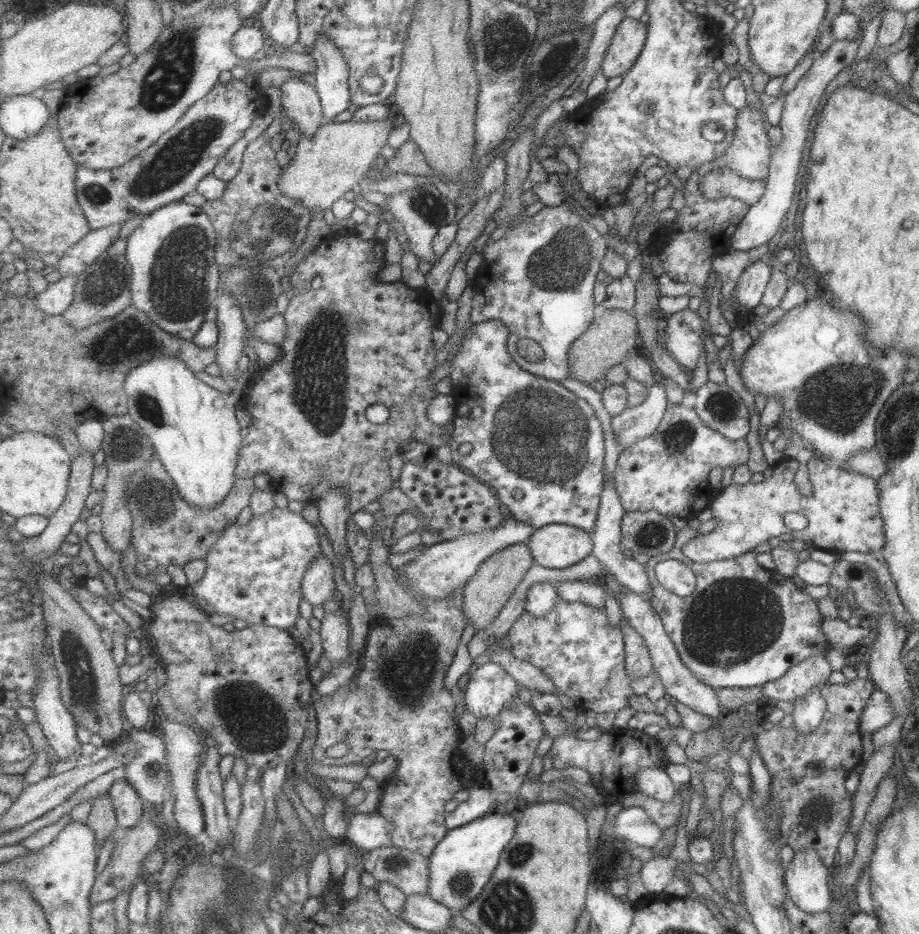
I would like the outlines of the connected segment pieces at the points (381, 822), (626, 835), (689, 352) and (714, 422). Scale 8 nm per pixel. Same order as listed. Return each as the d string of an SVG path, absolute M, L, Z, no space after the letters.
M379 809L373 812L354 812L350 817L348 836L364 851L392 846L394 824Z
M641 806L623 807L614 820L605 817L600 834L607 834L615 841L629 841L634 847L652 849L662 838L661 828Z
M683 309L667 316L663 325L668 333L668 338L664 341L665 347L672 353L676 362L693 374L700 354L704 352L702 320L698 311Z
M707 381L696 392L694 410L712 430L728 440L740 440L750 432L748 406L726 383Z

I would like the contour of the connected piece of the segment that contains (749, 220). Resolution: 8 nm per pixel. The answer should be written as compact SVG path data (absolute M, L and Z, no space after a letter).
M863 30L861 31L861 36L858 39L843 39L834 42L830 49L824 53L820 53L818 58L814 59L814 63L812 67L802 76L802 79L798 82L798 85L792 89L792 91L788 92L784 97L784 106L783 112L781 116L781 121L779 122L779 127L782 130L782 139L781 144L777 150L773 151L771 154L771 162L769 164L769 174L767 177L766 190L762 195L762 198L755 202L751 207L749 207L748 212L744 215L744 218L738 224L738 228L736 228L736 232L734 232L734 236L732 236L732 248L748 252L748 250L752 250L754 248L758 248L762 246L762 244L766 244L770 242L770 239L776 232L778 232L778 228L780 228L780 223L783 218L786 216L786 212L788 212L788 208L792 206L792 200L794 200L794 192L796 192L796 180L798 178L798 172L800 172L800 164L802 164L801 160L804 156L804 149L806 148L806 142L808 142L808 138L812 136L810 120L812 120L812 116L816 114L818 108L822 108L822 104L824 101L824 93L826 92L826 88L830 85L830 82L834 80L834 78L846 67L850 64L853 64L858 53L862 37Z

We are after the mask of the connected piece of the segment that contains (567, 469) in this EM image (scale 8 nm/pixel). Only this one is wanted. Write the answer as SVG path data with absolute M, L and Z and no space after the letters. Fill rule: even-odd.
M492 320L491 322L480 323L473 325L468 329L467 334L463 340L463 347L460 351L454 352L454 364L451 371L451 378L454 382L454 389L452 394L456 396L456 400L459 403L458 416L456 417L456 432L453 445L453 454L456 464L462 466L467 471L470 471L474 476L479 477L480 481L485 484L491 485L491 488L499 494L500 499L510 509L510 513L515 515L521 522L534 526L537 530L549 527L552 524L570 524L577 528L586 530L589 534L595 531L595 524L599 515L599 504L602 502L602 495L604 488L606 487L604 478L604 432L602 431L602 425L598 419L598 415L592 409L592 406L588 403L588 400L580 398L572 390L569 390L557 380L550 380L544 378L544 376L538 376L535 373L525 369L523 365L519 363L512 356L510 344L512 336L512 329L508 327L503 320ZM469 442L474 446L472 451L464 455L460 452L462 444ZM516 490L521 490L524 493L524 497L518 500L514 496Z

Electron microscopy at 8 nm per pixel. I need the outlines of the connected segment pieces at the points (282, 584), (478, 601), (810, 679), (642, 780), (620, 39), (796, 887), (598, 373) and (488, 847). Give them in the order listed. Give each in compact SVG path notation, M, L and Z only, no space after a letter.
M289 507L276 508L269 514L253 517L245 526L236 523L227 529L223 539L205 559L207 573L196 583L194 592L214 607L213 613L243 619L250 625L265 625L288 631L288 628L296 628L302 617L302 602L305 599L303 582L311 565L323 552L320 532L304 514L293 512Z
M524 543L513 545L492 556L467 584L465 608L468 623L473 622L479 630L490 628L536 563L531 546Z
M824 654L808 656L802 662L792 664L778 680L770 680L762 685L765 699L774 698L792 703L796 698L810 694L814 686L828 683L831 672L832 668Z
M644 768L636 775L635 789L664 803L674 799L677 788L665 768Z
M624 17L616 28L614 39L604 56L601 73L606 79L627 75L638 62L650 30L640 20Z
M808 848L795 851L792 862L785 867L784 882L788 895L808 914L827 912L830 908L833 899L828 880L828 866Z
M618 308L599 310L596 320L588 327L588 332L585 332L572 347L572 376L588 386L596 380L603 382L608 370L634 354L638 336L638 320L633 313Z
M493 811L478 820L451 830L431 856L431 895L458 913L474 904L496 874L502 854L516 838L519 826L516 816Z

